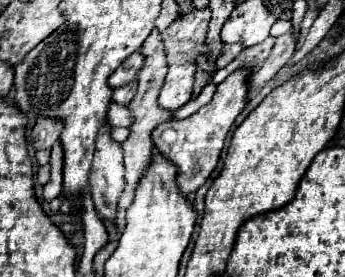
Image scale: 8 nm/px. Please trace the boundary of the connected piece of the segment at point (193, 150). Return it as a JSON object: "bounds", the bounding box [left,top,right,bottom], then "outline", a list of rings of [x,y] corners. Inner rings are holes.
{"bounds":[152,70,250,198],"outline":[[[236,70],[222,84],[218,84],[218,90],[216,90],[212,102],[206,104],[204,108],[200,108],[196,114],[192,114],[184,120],[170,120],[170,122],[164,122],[154,128],[154,132],[152,132],[154,146],[158,148],[160,154],[164,154],[176,166],[176,170],[178,170],[176,186],[182,196],[186,196],[186,198],[192,196],[206,182],[210,172],[214,170],[214,166],[220,158],[224,140],[226,140],[236,116],[244,110],[244,106],[248,102],[248,90],[246,90],[248,76],[250,76],[248,70]]]}

